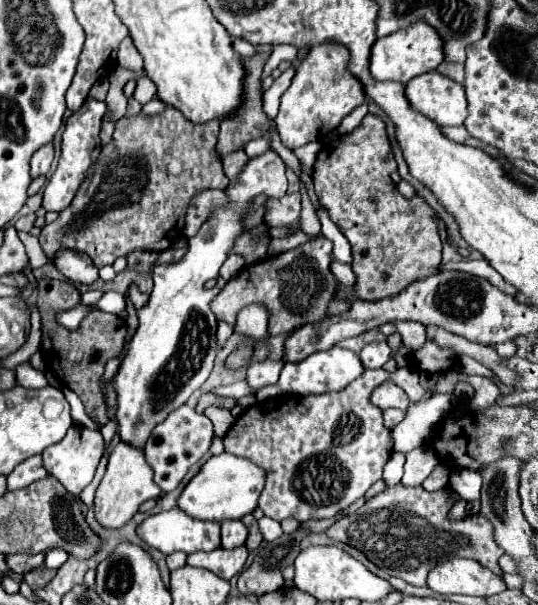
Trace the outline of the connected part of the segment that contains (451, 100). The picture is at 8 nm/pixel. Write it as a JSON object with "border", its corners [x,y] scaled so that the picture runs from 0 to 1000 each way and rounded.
{"border":[[[796,117],[758,134],[755,160],[773,183],[818,210],[862,207],[870,193],[862,144],[814,117]]]}

